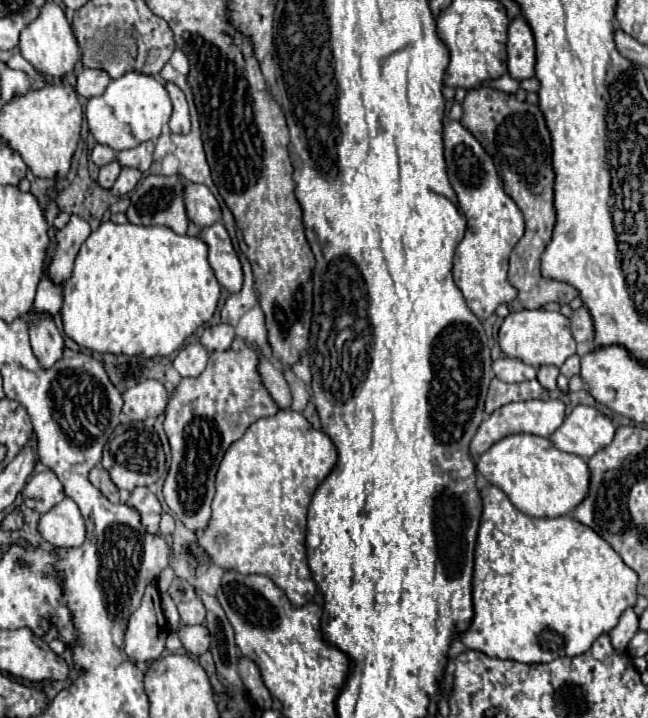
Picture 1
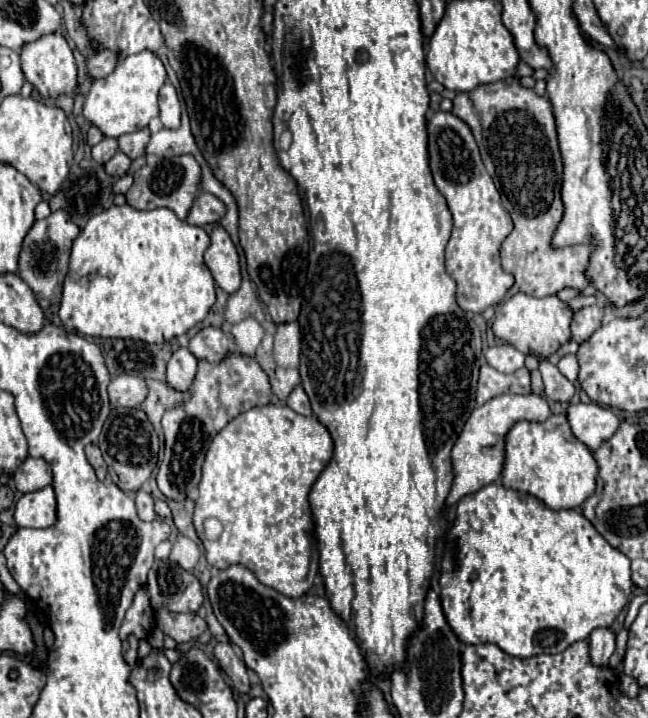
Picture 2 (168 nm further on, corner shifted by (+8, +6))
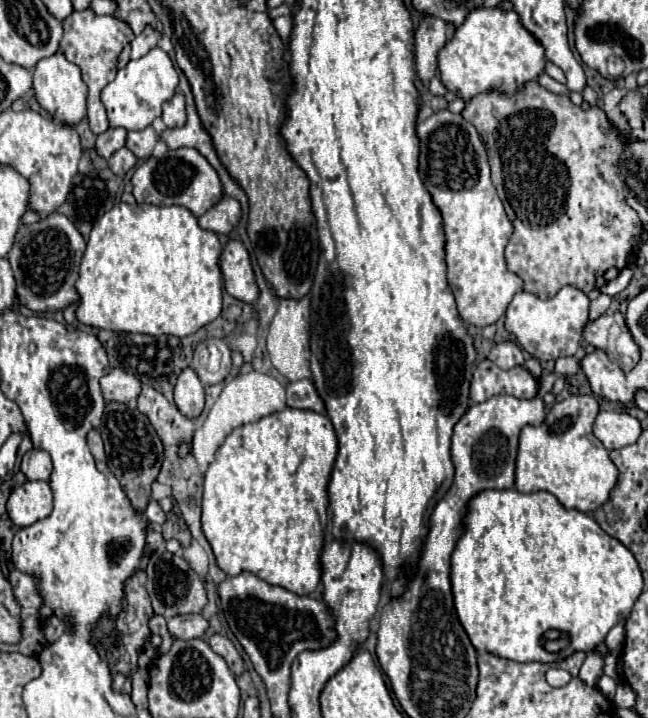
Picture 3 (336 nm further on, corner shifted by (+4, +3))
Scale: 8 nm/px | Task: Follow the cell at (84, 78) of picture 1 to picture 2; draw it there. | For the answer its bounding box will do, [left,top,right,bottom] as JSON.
[87,49,119,79]

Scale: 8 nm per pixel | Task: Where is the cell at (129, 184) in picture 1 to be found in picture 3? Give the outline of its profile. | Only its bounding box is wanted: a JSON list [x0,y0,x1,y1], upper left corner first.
[109,148,137,176]

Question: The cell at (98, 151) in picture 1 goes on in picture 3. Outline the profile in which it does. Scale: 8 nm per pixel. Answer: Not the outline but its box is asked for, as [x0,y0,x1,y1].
[59,10,135,136]

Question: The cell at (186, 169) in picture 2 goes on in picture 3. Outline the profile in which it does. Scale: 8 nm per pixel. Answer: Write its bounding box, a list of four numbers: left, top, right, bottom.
[133,148,223,216]

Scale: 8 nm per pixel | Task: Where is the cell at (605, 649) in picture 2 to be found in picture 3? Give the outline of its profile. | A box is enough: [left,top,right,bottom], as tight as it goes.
[579,650,603,686]

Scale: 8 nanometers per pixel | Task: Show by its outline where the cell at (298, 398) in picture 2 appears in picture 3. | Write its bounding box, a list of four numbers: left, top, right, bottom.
[287,380,325,414]

